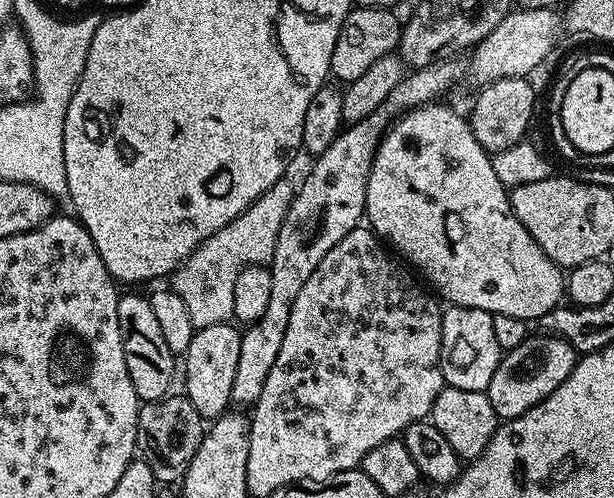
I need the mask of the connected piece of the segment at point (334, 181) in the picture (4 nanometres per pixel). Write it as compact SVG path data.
M457 57L440 58L430 66L419 66L411 69L396 88L364 120L347 125L324 148L322 154L313 159L310 171L306 174L302 186L297 187L292 204L284 216L284 224L280 224L280 236L276 236L276 248L272 260L268 263L272 276L272 293L268 299L268 308L260 320L249 323L242 330L240 344L240 364L236 364L236 380L232 384L231 399L235 403L243 402L246 408L253 407L260 392L264 388L264 380L268 380L268 372L272 372L272 364L276 364L276 352L280 352L280 344L284 340L284 332L288 332L288 316L292 304L296 304L296 296L300 288L316 272L316 264L348 236L348 232L359 229L366 212L366 189L368 176L378 151L378 141L390 129L395 118L402 117L407 110L417 106L433 103L444 93L461 74L464 66L458 63Z

